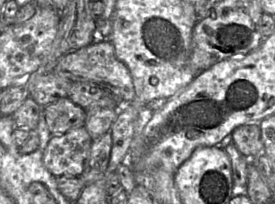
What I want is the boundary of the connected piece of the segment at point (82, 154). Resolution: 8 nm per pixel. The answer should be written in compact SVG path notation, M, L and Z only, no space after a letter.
M85 126L54 134L44 150L43 163L56 177L79 177L86 166L92 142Z

